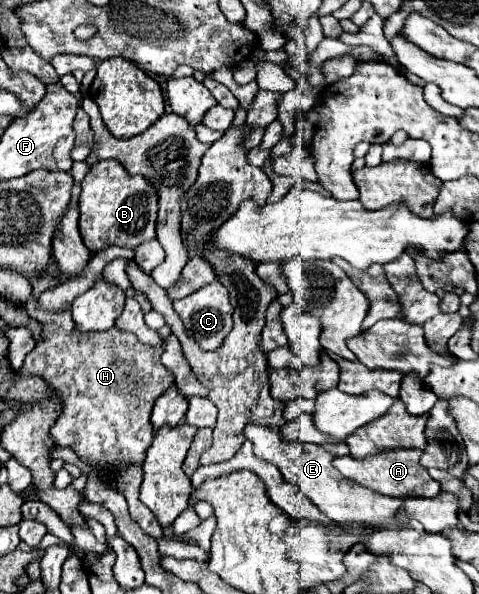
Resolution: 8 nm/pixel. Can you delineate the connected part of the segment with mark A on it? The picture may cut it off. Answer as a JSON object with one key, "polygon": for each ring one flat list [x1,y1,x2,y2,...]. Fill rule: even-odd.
{"polygon":[[387,450,385,454,375,454,373,458,363,458,357,460,353,456,341,456,333,460,333,466,337,466,337,470,365,486,371,490,377,490,379,494,387,494,387,496,395,496,395,498,409,498,409,496,437,496,437,492,441,492,439,482,433,480,429,476,428,470,425,470,419,463,423,454,422,450]]}

